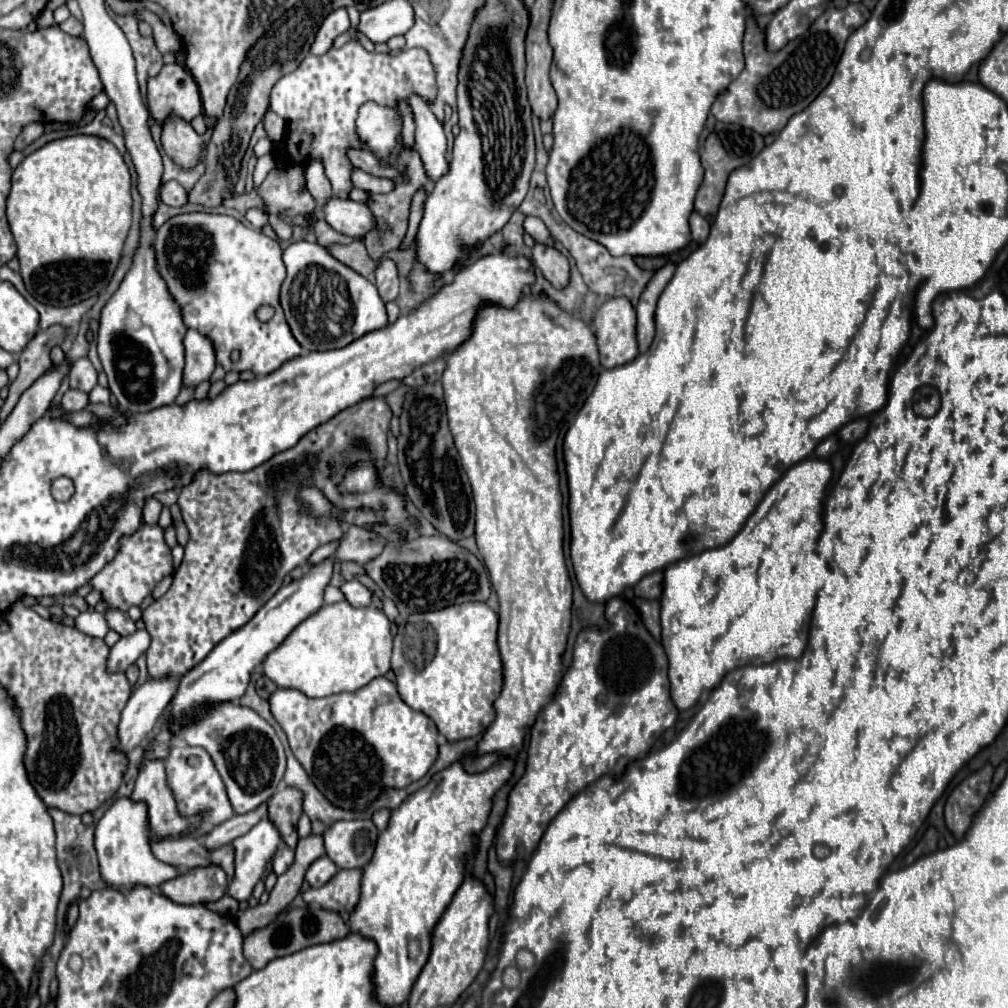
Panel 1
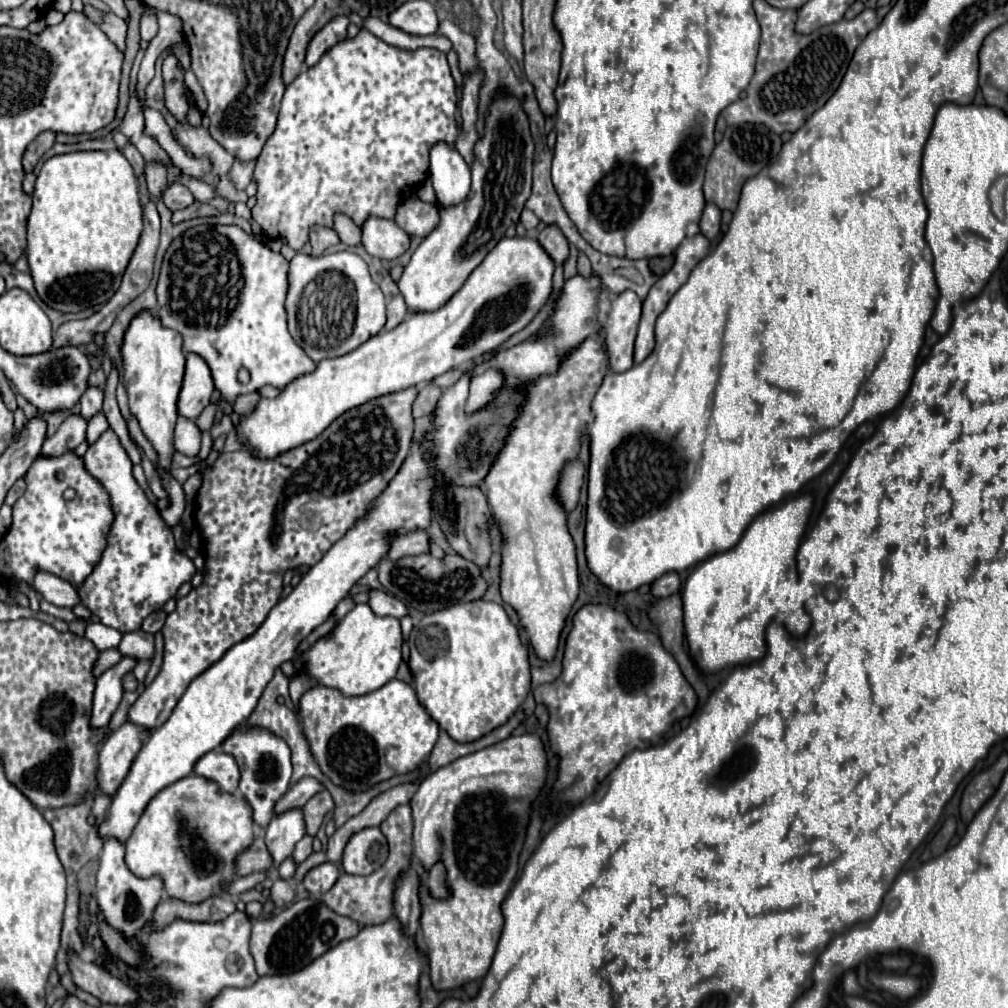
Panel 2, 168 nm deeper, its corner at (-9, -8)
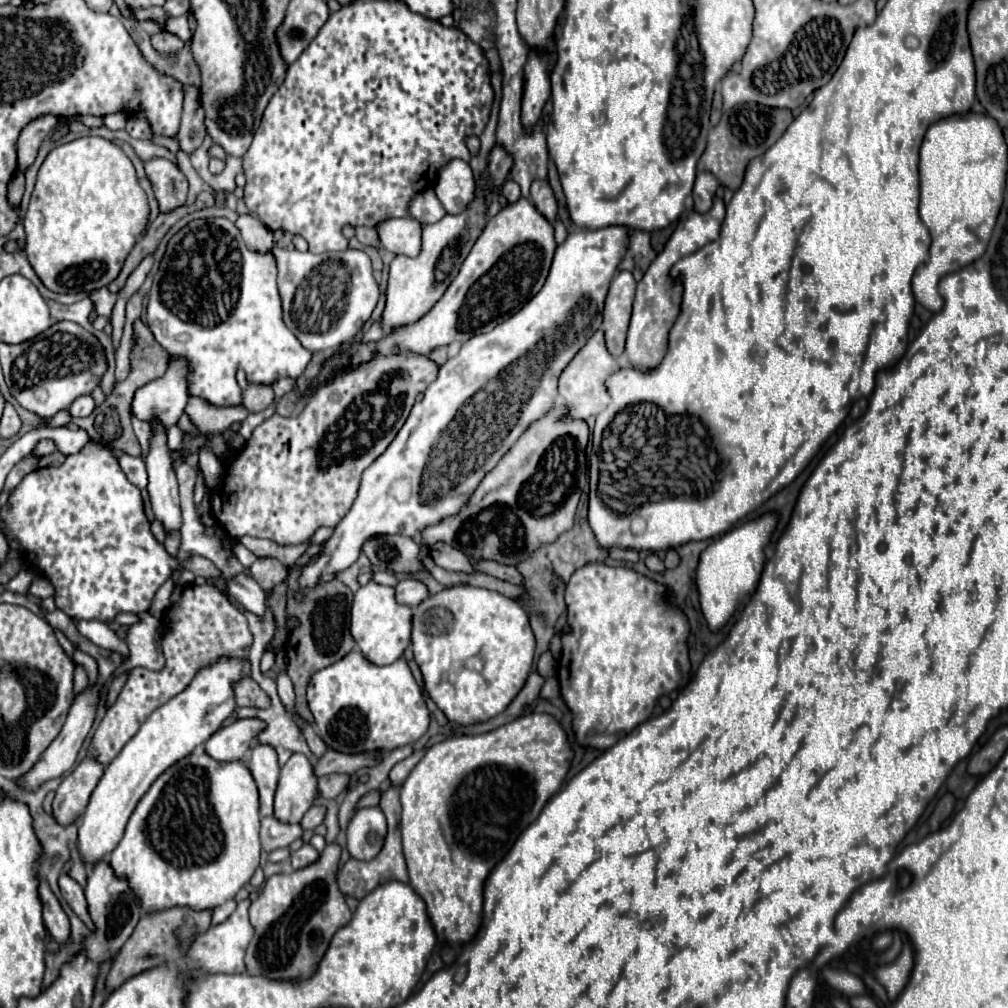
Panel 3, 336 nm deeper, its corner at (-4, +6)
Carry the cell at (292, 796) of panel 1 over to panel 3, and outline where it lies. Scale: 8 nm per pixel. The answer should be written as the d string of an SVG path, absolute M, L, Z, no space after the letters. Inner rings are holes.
M326 774L318 780L318 790L320 796L324 798L336 798L342 790L348 788L350 776L348 774Z

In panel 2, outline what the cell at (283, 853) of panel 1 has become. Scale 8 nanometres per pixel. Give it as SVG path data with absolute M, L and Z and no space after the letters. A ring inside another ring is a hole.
M303 836L299 842L297 842L297 846L295 846L295 850L293 850L293 860L295 860L295 864L301 864L313 850L311 850L311 842L313 842L313 838L311 836Z

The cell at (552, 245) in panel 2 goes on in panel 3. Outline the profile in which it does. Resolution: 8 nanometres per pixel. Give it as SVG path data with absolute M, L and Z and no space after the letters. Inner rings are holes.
M534 180L530 186L530 200L534 202L534 206L550 220L554 222L556 212L558 212L558 204L556 204L556 196L550 188L548 180Z

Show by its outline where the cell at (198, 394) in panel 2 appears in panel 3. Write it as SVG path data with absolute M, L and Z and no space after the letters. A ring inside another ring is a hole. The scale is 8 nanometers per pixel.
M184 358L170 360L162 378L152 380L136 390L132 398L132 414L148 424L152 424L152 418L160 418L166 428L176 424L190 398L186 372Z

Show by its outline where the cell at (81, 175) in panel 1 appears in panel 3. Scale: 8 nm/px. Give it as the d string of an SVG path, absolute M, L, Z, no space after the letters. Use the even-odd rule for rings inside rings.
M76 138L68 144L56 146L38 170L36 188L30 198L30 210L23 220L24 250L34 272L52 292L92 292L108 286L120 274L124 260L136 244L136 238L148 224L148 214L148 196L140 188L136 170L128 156L116 144L104 138Z

